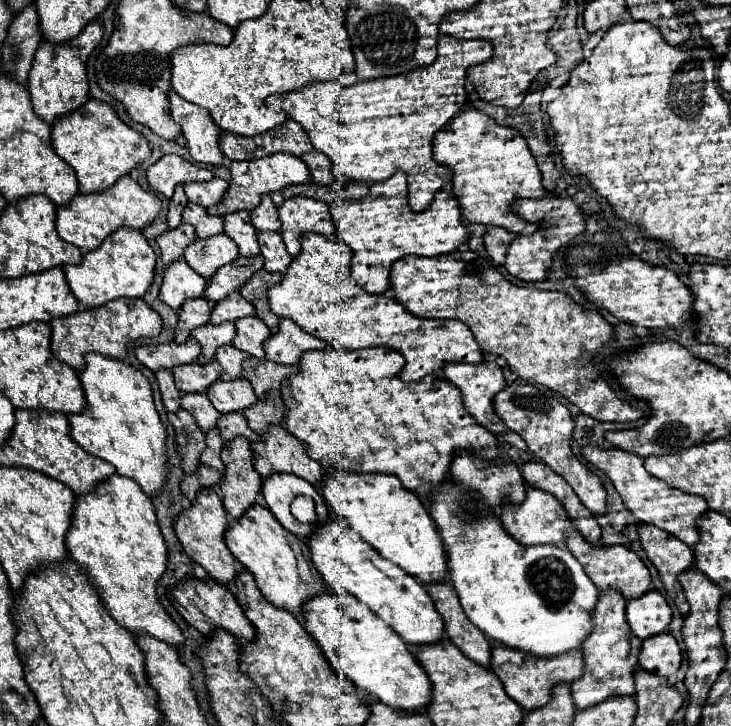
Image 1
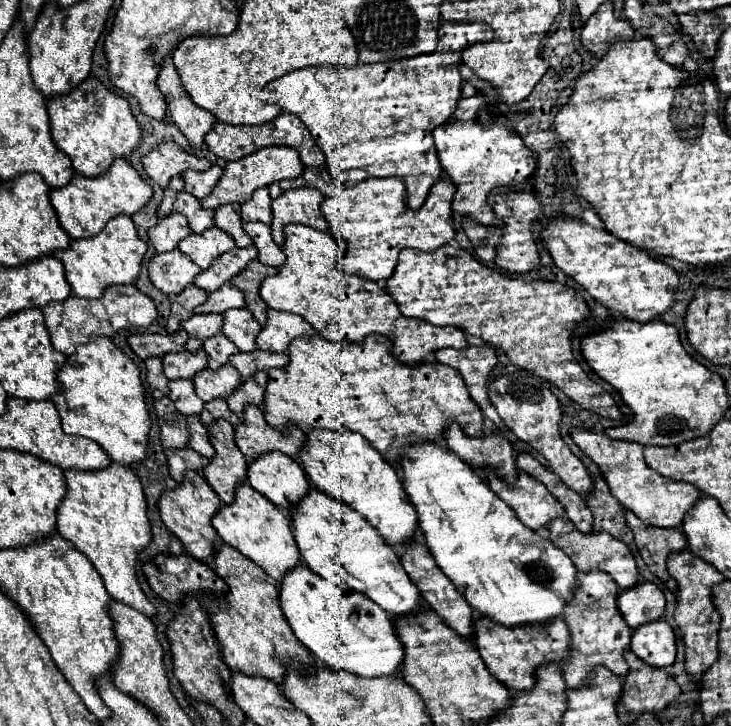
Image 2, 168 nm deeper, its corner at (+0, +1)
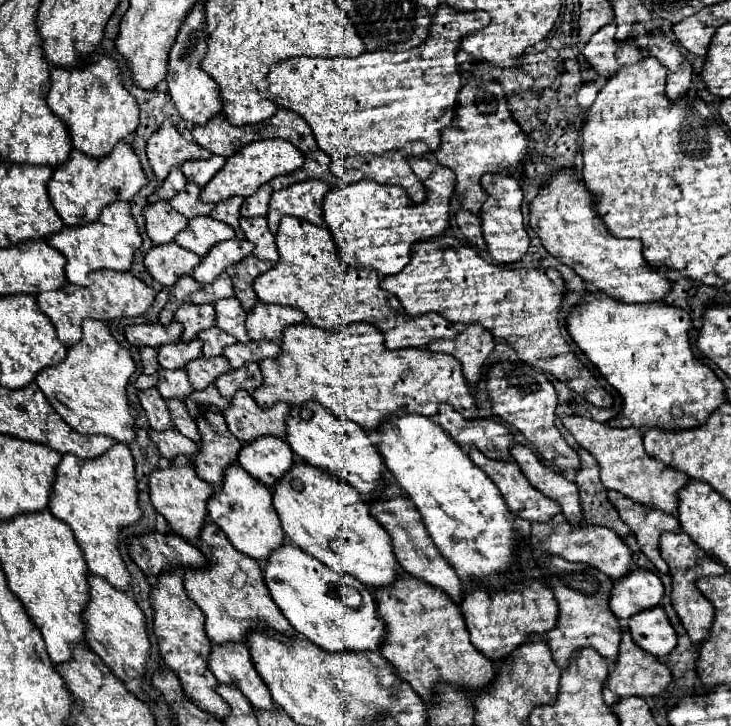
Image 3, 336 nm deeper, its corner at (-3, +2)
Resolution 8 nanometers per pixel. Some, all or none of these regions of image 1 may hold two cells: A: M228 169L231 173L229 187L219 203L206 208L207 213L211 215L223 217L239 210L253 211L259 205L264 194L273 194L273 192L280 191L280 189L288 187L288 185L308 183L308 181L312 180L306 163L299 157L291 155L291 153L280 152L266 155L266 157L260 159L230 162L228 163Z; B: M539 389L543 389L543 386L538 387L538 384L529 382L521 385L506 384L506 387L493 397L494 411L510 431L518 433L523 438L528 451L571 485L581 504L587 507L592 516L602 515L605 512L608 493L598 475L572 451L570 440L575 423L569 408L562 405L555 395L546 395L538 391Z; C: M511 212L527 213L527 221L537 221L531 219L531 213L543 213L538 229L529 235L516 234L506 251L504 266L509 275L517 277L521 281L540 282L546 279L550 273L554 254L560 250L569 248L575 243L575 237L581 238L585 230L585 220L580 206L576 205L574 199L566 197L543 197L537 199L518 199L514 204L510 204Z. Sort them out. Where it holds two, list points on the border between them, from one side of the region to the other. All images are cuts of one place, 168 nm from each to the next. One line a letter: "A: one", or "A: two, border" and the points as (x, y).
A: one
B: one
C: one

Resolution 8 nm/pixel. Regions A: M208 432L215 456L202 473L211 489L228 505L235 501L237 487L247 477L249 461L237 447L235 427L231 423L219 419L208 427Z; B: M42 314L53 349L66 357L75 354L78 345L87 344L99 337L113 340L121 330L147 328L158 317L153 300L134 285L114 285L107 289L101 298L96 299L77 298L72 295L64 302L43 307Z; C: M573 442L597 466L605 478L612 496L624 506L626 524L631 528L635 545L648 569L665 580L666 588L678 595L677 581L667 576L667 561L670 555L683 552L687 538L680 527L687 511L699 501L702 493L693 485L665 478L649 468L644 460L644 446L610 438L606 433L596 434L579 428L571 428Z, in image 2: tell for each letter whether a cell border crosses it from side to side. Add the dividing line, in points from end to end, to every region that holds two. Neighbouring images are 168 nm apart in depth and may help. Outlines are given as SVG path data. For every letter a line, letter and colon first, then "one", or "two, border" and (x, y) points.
A: one
B: one
C: two, border (624, 509), (632, 511), (643, 521), (651, 525), (679, 529)

